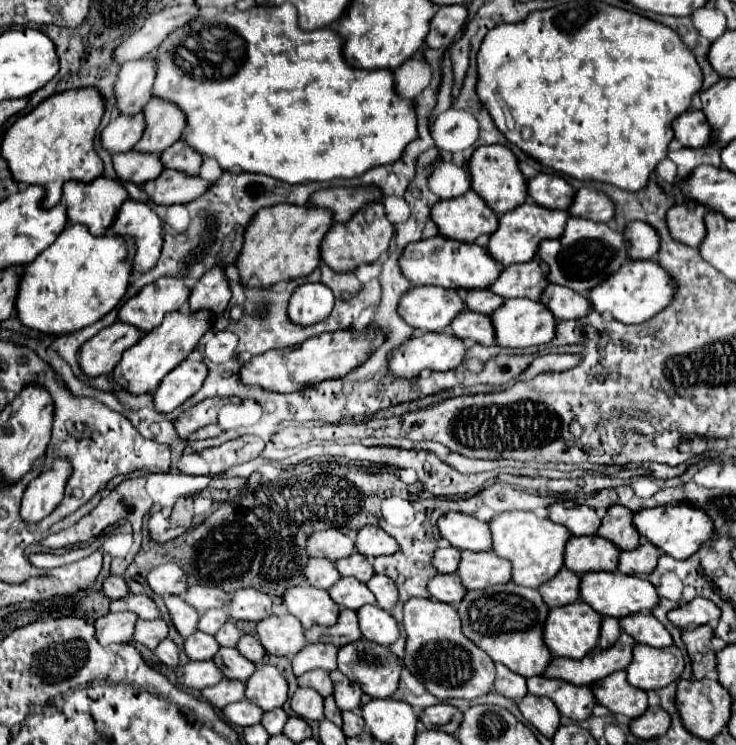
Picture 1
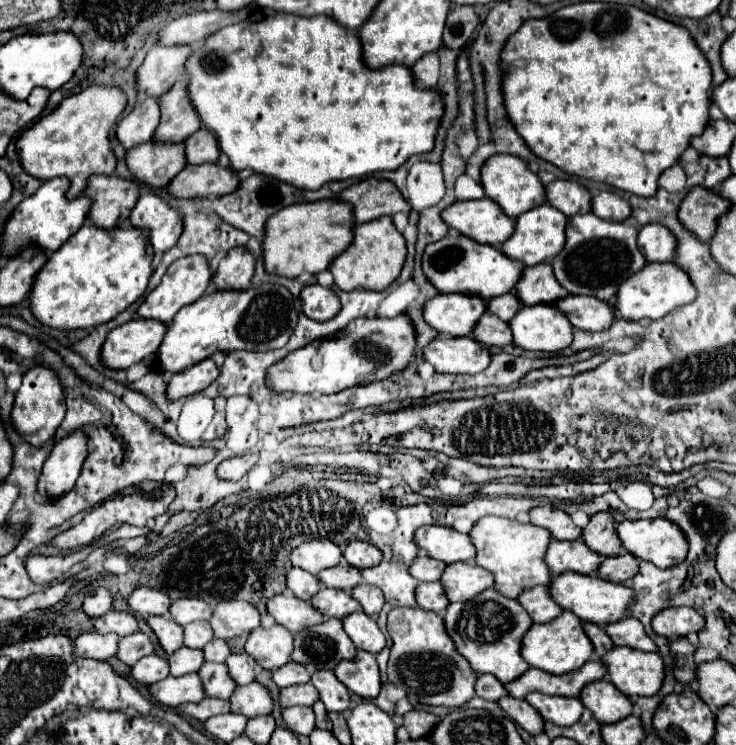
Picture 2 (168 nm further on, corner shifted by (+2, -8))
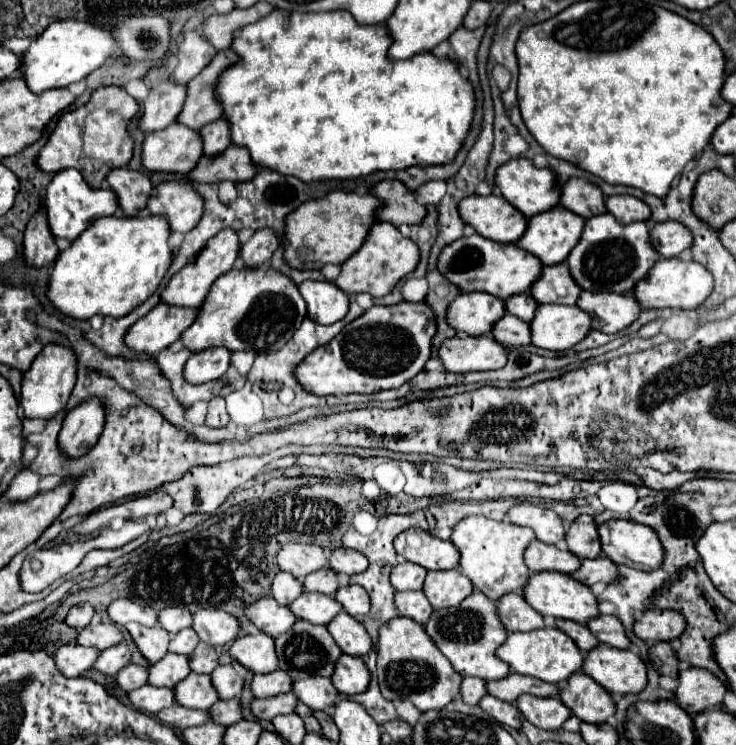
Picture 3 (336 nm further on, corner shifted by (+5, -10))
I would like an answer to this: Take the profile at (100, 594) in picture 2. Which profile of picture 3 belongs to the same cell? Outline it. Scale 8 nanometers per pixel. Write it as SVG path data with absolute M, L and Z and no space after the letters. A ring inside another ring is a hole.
M81 603L81 605L73 607L73 609L67 613L65 623L67 623L69 627L73 627L73 629L83 629L83 627L89 625L93 613L95 613L95 611L93 611L93 607L91 607L89 603Z

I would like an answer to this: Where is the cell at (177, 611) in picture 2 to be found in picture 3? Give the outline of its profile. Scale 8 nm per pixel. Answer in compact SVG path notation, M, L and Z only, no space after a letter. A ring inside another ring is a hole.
M165 607L159 611L157 621L165 631L175 635L177 631L181 631L185 627L191 627L193 615L189 611L185 611L185 607Z

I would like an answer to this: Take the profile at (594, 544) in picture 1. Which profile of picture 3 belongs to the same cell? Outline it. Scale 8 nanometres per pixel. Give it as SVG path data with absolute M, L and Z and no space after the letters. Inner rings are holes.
M531 541L525 549L525 565L531 573L539 571L559 571L559 573L571 573L579 567L579 559L575 555L569 555L569 551L559 549L555 545L545 545L541 541Z

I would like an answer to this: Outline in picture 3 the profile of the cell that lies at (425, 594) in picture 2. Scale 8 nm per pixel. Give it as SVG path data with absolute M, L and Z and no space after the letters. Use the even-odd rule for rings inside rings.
M421 591L395 593L395 607L397 607L399 615L409 617L421 625L425 625L429 615L433 613L433 607L429 607L429 603L427 603L425 595L421 595Z

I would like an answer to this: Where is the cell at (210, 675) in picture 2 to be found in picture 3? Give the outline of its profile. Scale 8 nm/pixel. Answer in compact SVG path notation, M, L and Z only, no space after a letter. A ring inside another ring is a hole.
M189 673L181 683L173 687L173 691L175 691L175 703L187 709L207 711L217 701L213 685L209 683L209 675Z

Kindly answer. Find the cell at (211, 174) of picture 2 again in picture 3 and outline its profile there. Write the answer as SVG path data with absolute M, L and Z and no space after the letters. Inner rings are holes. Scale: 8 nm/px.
M229 145L219 155L203 155L197 167L187 175L191 181L199 183L219 183L219 181L249 181L257 173L251 161L249 149L239 145Z

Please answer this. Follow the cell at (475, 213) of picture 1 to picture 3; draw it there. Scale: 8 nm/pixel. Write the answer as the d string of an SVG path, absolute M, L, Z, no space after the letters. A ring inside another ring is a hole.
M469 195L459 203L459 213L479 235L497 243L515 243L527 229L527 217L497 195Z

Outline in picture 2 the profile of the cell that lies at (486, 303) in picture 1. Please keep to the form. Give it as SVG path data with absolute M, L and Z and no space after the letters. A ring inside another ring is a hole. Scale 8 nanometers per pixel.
M508 293L508 295L500 295L500 297L492 297L486 301L486 309L490 313L494 313L496 317L500 317L502 321L510 321L516 311L520 309L520 301L516 299L516 295Z

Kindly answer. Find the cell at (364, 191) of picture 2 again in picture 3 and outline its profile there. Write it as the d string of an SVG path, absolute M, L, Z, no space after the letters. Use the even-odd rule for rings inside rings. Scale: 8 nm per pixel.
M397 179L377 183L371 193L383 201L383 207L377 211L377 219L389 221L395 227L399 227L403 223L407 223L407 225L421 223L427 215L425 205L421 205L415 199L415 193Z

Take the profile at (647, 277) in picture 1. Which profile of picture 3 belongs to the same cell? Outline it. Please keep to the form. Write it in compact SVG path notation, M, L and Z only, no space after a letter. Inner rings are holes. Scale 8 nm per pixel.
M677 257L671 259L659 259L659 263L649 271L641 283L635 287L635 297L641 303L641 307L647 309L697 309L703 305L703 301L711 295L713 291L713 275L695 261L681 261Z

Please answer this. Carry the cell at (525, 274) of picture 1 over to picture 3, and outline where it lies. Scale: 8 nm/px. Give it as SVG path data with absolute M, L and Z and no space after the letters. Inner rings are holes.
M559 263L557 267L545 267L541 279L531 287L531 295L539 303L575 305L583 289L573 279L569 265Z

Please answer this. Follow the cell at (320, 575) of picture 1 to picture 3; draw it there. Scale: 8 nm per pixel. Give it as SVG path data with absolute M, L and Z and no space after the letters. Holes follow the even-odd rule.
M277 573L273 583L271 583L271 597L281 603L281 605L289 605L293 603L293 599L297 599L297 595L303 593L301 581L293 579L293 575L289 573Z

